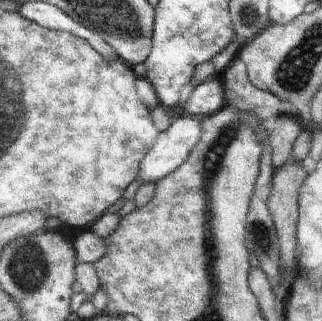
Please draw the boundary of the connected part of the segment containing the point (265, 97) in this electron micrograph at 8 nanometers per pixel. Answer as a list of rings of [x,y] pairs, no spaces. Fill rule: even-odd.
[[[235,57],[218,77],[224,86],[227,105],[237,110],[248,110],[265,121],[272,116],[290,116],[297,119],[293,105],[279,100],[267,91],[254,87],[248,79],[245,65]]]

